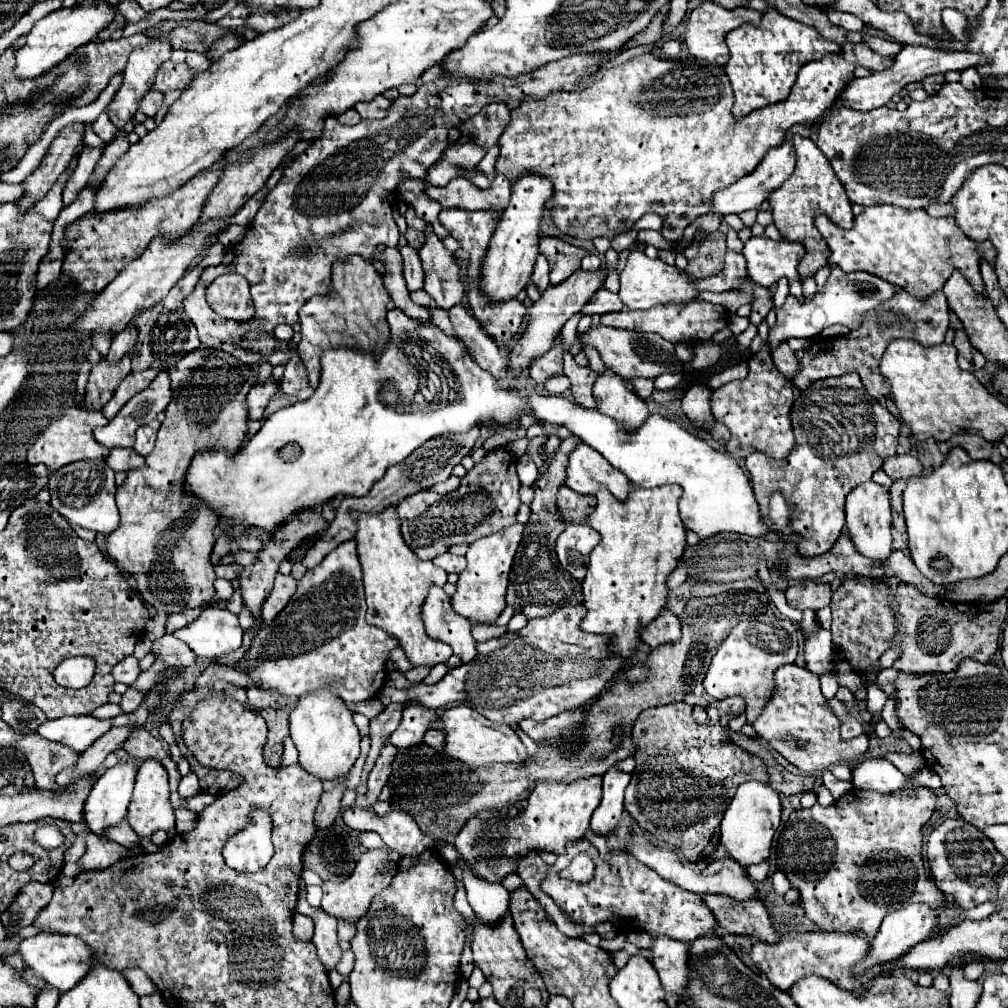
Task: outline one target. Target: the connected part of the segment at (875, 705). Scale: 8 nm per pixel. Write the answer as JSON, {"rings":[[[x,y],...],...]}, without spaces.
{"rings":[[[876,684],[868,686],[868,708],[870,708],[872,714],[876,716],[876,722],[880,720],[880,710],[882,710],[882,706],[884,706],[884,692],[882,692]]]}

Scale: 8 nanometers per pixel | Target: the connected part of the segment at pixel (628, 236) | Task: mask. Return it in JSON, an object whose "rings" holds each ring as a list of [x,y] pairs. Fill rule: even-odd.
{"rings":[[[630,230],[626,233],[619,234],[611,240],[611,247],[617,252],[626,249],[630,244],[636,241],[637,230]]]}

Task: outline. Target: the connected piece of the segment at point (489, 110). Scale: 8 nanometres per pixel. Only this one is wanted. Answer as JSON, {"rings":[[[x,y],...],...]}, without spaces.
{"rings":[[[490,104],[480,114],[476,114],[474,118],[470,118],[460,126],[460,132],[464,136],[470,136],[470,140],[474,140],[478,146],[488,148],[488,154],[478,166],[478,170],[488,178],[494,178],[494,164],[498,158],[498,138],[508,126],[508,122],[510,112],[506,104]]]}

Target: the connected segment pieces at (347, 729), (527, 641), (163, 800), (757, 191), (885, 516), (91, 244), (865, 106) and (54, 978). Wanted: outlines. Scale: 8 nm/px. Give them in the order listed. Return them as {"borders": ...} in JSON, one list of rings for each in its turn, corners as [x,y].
{"borders":[[[[314,690],[306,698],[298,700],[298,706],[290,714],[290,738],[300,754],[298,764],[304,770],[310,770],[310,774],[320,778],[322,782],[336,780],[338,776],[346,776],[350,772],[350,768],[354,766],[356,758],[360,756],[360,732],[358,732],[356,724],[352,722],[352,712],[344,706],[342,698],[330,690]]],[[[584,604],[530,620],[520,632],[506,632],[478,644],[478,658],[450,670],[438,684],[426,686],[420,682],[402,690],[384,688],[380,698],[384,704],[420,702],[432,710],[466,702],[488,720],[508,726],[516,726],[524,718],[546,720],[562,710],[584,706],[608,686],[624,660],[608,652],[610,640],[606,636],[580,630],[582,614],[586,614]]],[[[146,760],[142,762],[138,774],[136,774],[136,784],[134,784],[134,794],[132,802],[128,806],[128,824],[140,838],[150,838],[158,830],[172,830],[174,828],[174,808],[170,804],[170,788],[168,788],[168,774],[164,766],[156,760]]],[[[792,126],[792,130],[788,130],[788,134],[786,134],[786,140],[780,146],[770,148],[752,174],[744,176],[736,184],[728,186],[726,190],[716,192],[716,196],[712,200],[712,212],[716,210],[726,216],[726,214],[740,214],[744,210],[758,208],[768,198],[768,190],[776,190],[776,186],[780,186],[780,182],[784,182],[784,178],[788,178],[788,174],[792,174],[792,170],[796,166],[796,154],[792,154],[792,142],[788,142],[788,138],[792,138],[792,134],[804,134],[804,138],[810,138],[812,126]]],[[[864,482],[856,490],[852,490],[852,494],[846,498],[846,528],[854,548],[862,556],[884,562],[884,558],[892,554],[892,534],[890,534],[892,516],[888,492],[874,482]]],[[[208,170],[206,174],[200,172],[170,196],[152,200],[142,208],[112,210],[110,214],[84,214],[64,232],[62,248],[66,248],[66,254],[62,272],[70,278],[70,282],[76,282],[82,292],[100,292],[128,262],[138,258],[154,238],[164,236],[172,242],[172,238],[180,238],[180,234],[188,232],[198,222],[206,196],[220,180],[220,172],[222,170]]],[[[904,46],[896,54],[894,64],[888,70],[872,72],[866,78],[852,78],[852,82],[848,82],[848,90],[844,90],[844,94],[840,94],[840,102],[836,106],[848,106],[850,110],[868,112],[868,110],[884,106],[906,84],[920,82],[922,78],[940,74],[940,72],[950,72],[950,70],[964,72],[968,68],[976,68],[976,62],[980,62],[980,54],[964,54],[964,50],[956,52],[956,50],[932,50],[928,46]]],[[[42,932],[38,936],[22,940],[18,952],[22,954],[26,966],[34,970],[34,974],[38,974],[50,986],[58,988],[62,994],[72,990],[72,986],[78,984],[80,978],[84,978],[84,974],[88,974],[94,962],[92,950],[88,950],[88,946],[80,942],[80,938],[72,938],[70,934],[44,934]]]]}

